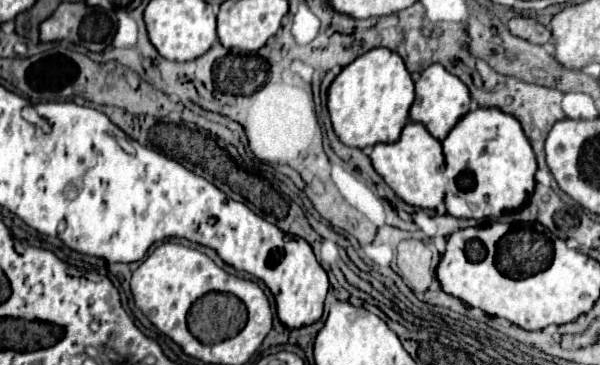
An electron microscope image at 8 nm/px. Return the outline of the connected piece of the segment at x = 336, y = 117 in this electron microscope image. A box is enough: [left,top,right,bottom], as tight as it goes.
[328,48,414,148]

